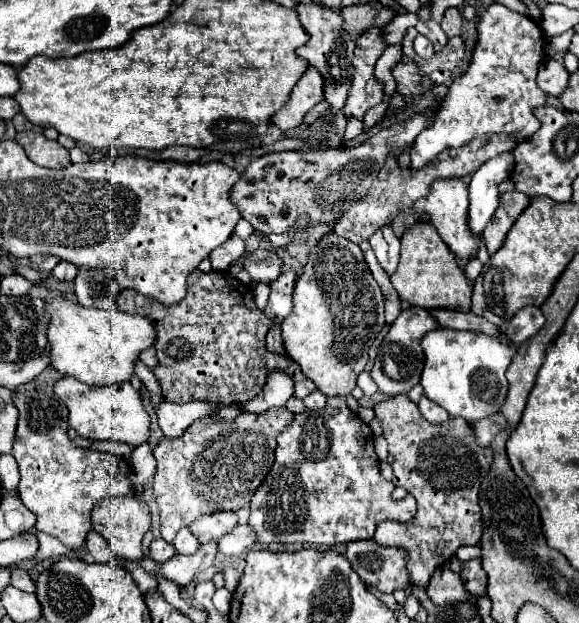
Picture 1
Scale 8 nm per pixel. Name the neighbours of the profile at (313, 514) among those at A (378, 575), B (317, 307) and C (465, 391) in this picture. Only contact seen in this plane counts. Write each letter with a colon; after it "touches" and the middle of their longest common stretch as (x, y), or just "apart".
A: touches (359, 539)
B: touches (346, 401)
C: apart

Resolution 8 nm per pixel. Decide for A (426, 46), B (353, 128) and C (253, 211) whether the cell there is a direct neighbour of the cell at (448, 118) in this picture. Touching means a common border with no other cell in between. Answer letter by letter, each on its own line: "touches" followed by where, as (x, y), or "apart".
A: apart
B: apart
C: touches (419, 134)

